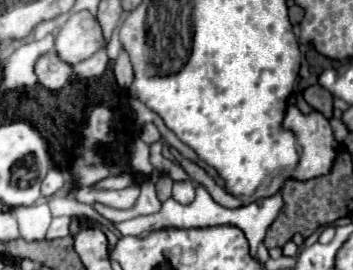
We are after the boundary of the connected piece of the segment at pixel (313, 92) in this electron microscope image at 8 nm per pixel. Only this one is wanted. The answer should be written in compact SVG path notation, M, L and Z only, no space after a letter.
M320 84L308 86L308 88L302 92L302 96L304 96L304 100L306 100L312 108L322 110L322 114L326 114L326 112L332 110L332 94L330 94L326 88L322 88Z

